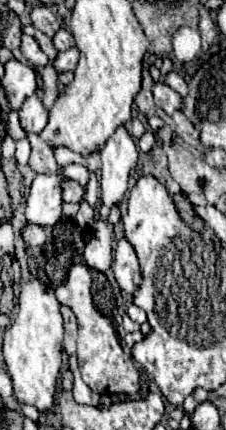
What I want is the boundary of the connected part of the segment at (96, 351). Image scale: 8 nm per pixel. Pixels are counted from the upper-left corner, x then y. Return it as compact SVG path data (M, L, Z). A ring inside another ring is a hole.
M74 263L68 281L56 287L58 301L66 305L78 319L78 365L84 383L98 393L138 393L140 389L140 375L134 367L132 359L126 357L126 353L120 347L120 339L112 323L96 311L92 303L92 275L90 269L84 263Z

